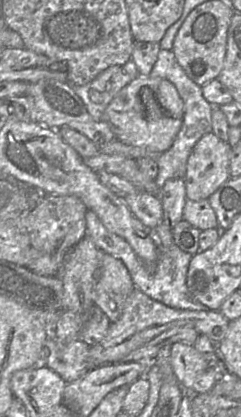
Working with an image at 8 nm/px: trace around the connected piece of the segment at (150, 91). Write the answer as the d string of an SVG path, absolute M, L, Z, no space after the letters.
M137 76L112 99L105 111L105 120L121 142L145 147L155 152L168 150L181 129L184 102L176 87L168 80Z

